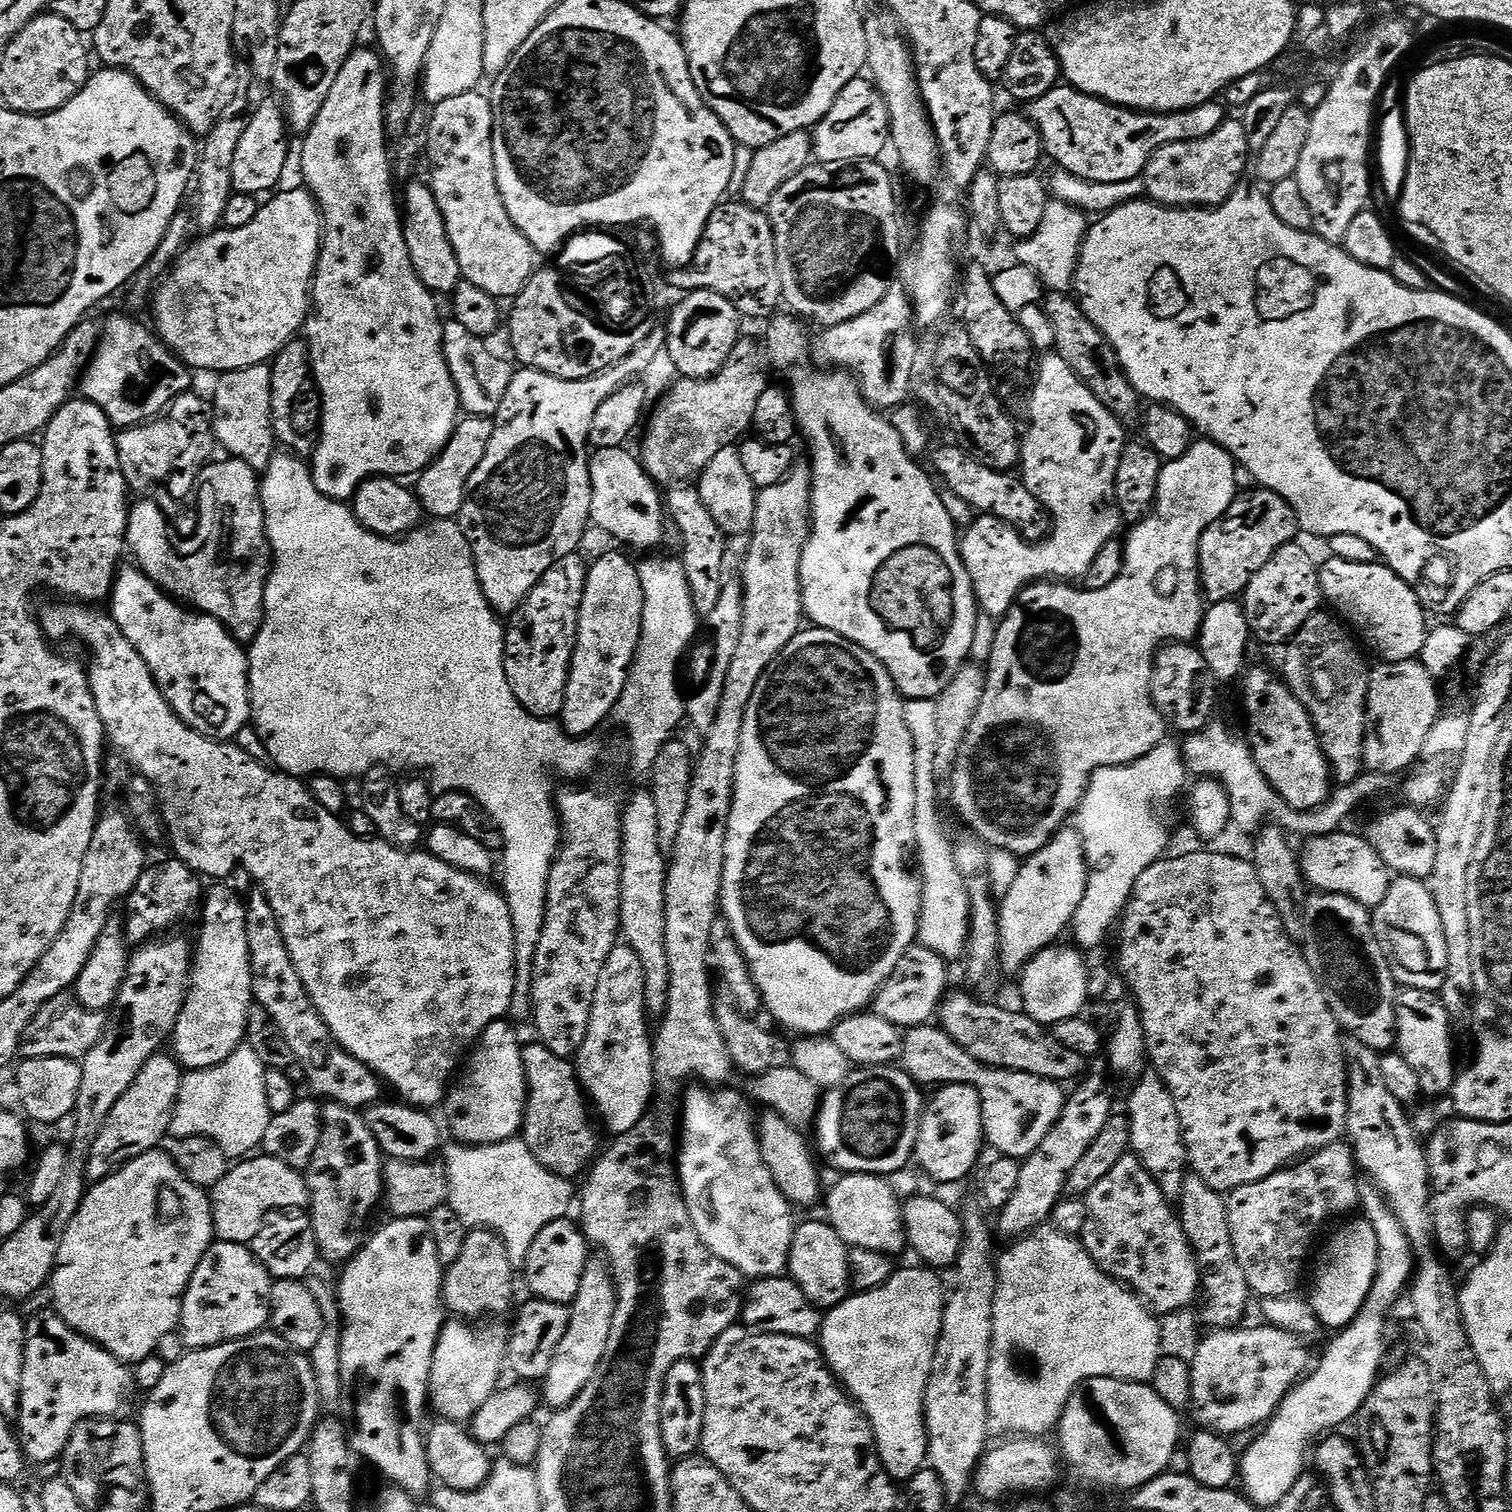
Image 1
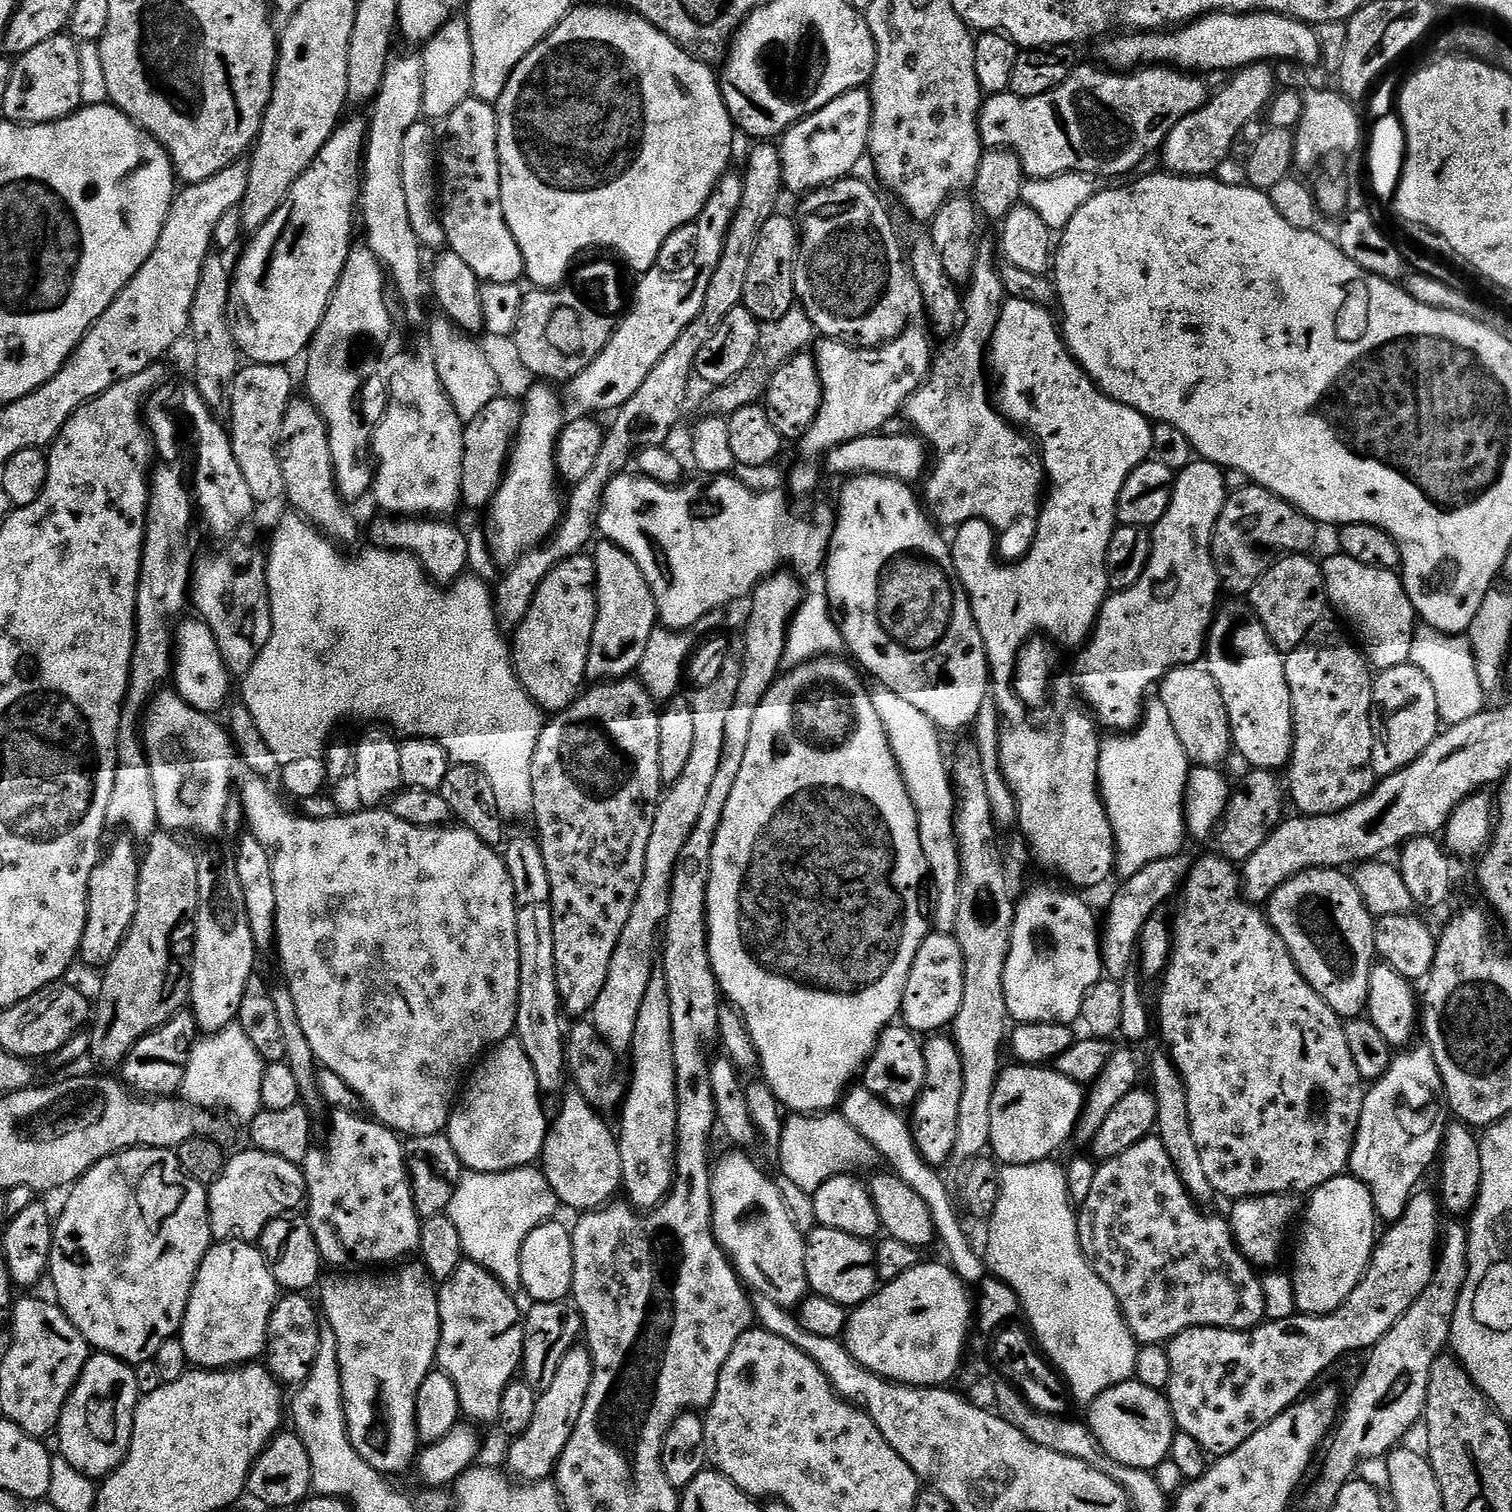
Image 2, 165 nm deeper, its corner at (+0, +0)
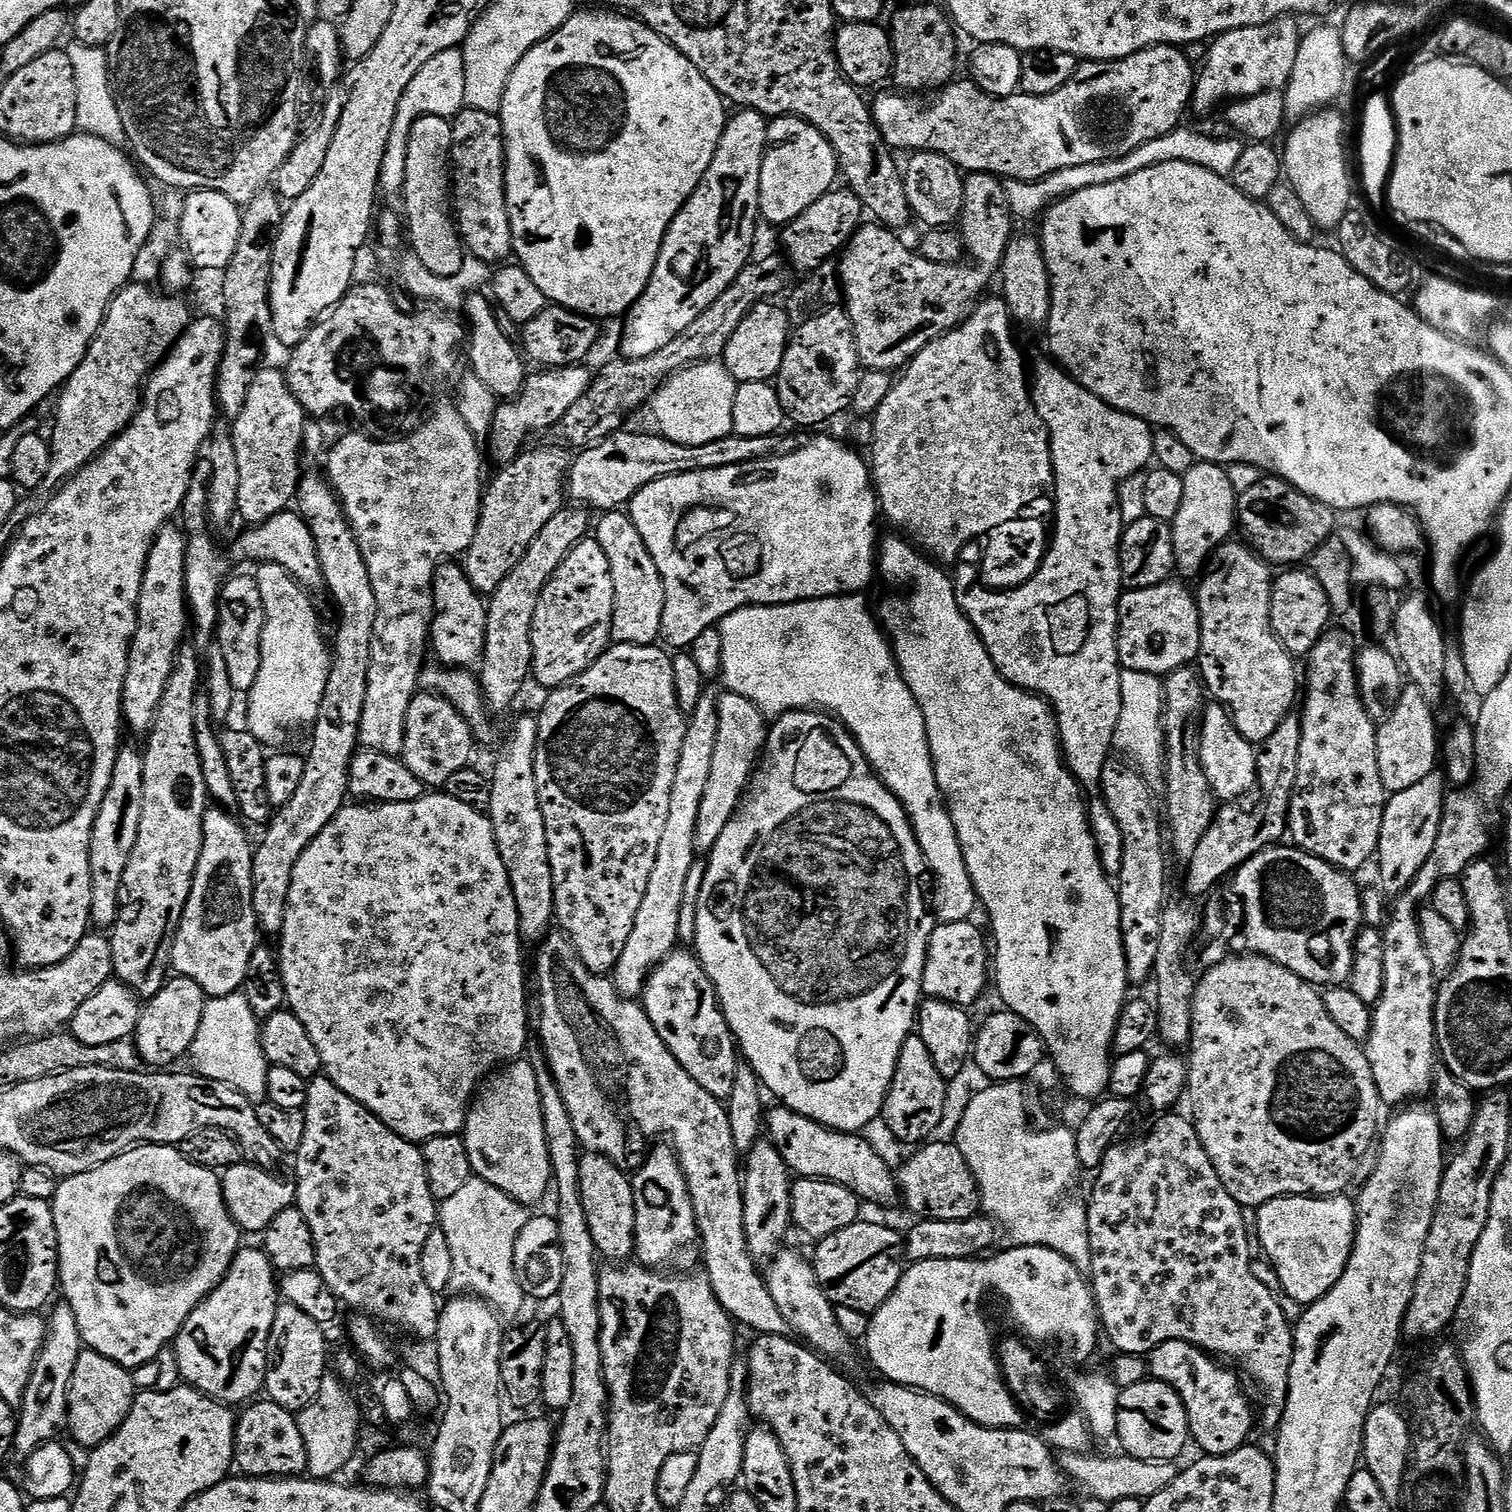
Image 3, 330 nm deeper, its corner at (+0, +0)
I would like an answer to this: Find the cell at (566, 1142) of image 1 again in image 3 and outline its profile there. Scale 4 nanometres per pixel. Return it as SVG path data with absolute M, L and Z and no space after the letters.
M585 1151L578 1166L580 1194L582 1206L586 1210L586 1222L590 1226L590 1238L594 1238L594 1246L601 1257L608 1262L624 1262L636 1251L636 1235L634 1234L634 1190L629 1173L620 1168L610 1158L597 1152Z

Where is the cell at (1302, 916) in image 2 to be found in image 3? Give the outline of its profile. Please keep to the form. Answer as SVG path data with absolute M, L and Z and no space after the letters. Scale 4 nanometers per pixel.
M1295 846L1284 847L1263 848L1258 855L1244 861L1231 873L1228 892L1233 902L1240 904L1244 911L1244 936L1237 938L1236 944L1240 947L1237 949L1247 949L1249 953L1265 956L1313 986L1347 985L1356 957L1356 937L1365 923L1364 908L1360 905L1360 888L1349 873L1335 868L1330 862L1309 852L1301 852Z

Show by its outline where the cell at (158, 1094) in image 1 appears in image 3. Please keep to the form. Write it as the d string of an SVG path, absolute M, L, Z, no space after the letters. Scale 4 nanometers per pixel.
M173 975L158 990L158 994L147 997L146 1003L140 1009L138 1026L134 1033L136 1049L140 1051L141 1061L152 1066L168 1066L171 1060L187 1053L192 1047L198 1026L202 1026L202 1010L206 997L202 986L194 982L194 978Z

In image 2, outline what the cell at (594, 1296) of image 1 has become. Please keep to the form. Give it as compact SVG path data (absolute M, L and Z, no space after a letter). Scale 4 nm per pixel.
M573 1346L566 1354L566 1358L562 1358L550 1390L539 1393L534 1410L534 1422L521 1436L515 1437L509 1443L512 1445L508 1448L509 1469L507 1468L507 1471L517 1481L547 1481L555 1473L556 1463L560 1461L562 1450L566 1448L566 1442L570 1442L572 1425L576 1423L578 1414L582 1414L582 1406L586 1402L591 1381L591 1352L587 1347Z

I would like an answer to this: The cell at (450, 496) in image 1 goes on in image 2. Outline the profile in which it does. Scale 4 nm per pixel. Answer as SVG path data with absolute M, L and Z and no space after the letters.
M499 394L488 405L482 407L473 421L465 423L464 461L460 483L460 495L465 505L484 510L496 496L496 491L504 481L516 434L520 431L521 411L522 404L519 399Z

